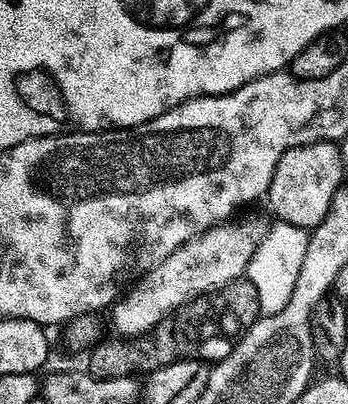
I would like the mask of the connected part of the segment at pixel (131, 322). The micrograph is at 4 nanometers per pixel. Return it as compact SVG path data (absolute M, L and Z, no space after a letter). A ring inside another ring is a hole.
M243 217L240 221L235 220L228 219L213 226L212 229L206 229L194 239L186 241L184 245L177 247L177 251L173 251L173 255L164 259L157 268L151 270L150 273L143 274L138 281L134 282L126 290L125 296L110 306L109 313L115 323L114 332L121 337L142 337L154 330L162 317L186 304L191 298L210 293L212 289L219 289L223 285L238 282L246 274L249 259L253 259L253 251L257 251L261 239L265 239L269 225L259 217Z

